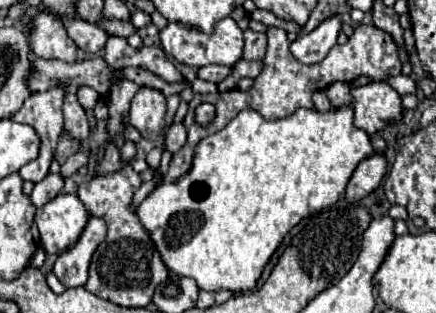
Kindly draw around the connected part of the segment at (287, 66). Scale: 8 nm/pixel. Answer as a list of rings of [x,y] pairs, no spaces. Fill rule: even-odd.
[[[358,25],[358,27],[354,27],[354,33],[348,37],[348,41],[344,45],[334,45],[330,49],[330,53],[326,55],[326,59],[322,59],[316,65],[304,65],[304,63],[298,63],[292,57],[290,49],[288,49],[290,41],[288,41],[284,29],[268,27],[266,35],[268,35],[268,51],[266,51],[266,57],[262,61],[264,67],[262,67],[260,75],[256,77],[254,87],[250,91],[232,89],[232,91],[226,91],[226,93],[218,91],[218,93],[194,95],[194,99],[188,103],[188,115],[184,119],[184,127],[188,131],[188,141],[178,153],[172,155],[170,169],[168,169],[166,177],[164,177],[164,181],[172,183],[180,175],[184,175],[190,169],[190,163],[192,163],[192,157],[194,157],[194,147],[198,145],[198,141],[204,139],[206,135],[216,133],[222,127],[226,127],[246,107],[250,107],[254,111],[260,111],[262,117],[266,117],[266,119],[282,119],[282,117],[292,115],[300,107],[310,107],[312,109],[314,107],[312,105],[312,93],[322,89],[322,87],[332,85],[334,81],[354,81],[360,75],[366,75],[370,79],[390,79],[394,75],[400,75],[400,69],[402,69],[400,57],[396,59],[396,43],[394,43],[394,39],[386,31],[382,31],[382,29],[374,27],[374,25]],[[206,101],[216,105],[216,119],[208,127],[200,127],[200,125],[194,123],[194,109],[200,103],[206,103]]]

